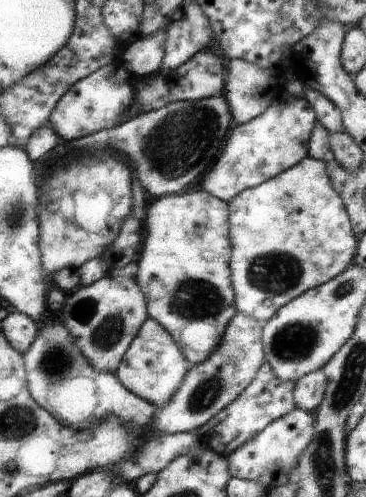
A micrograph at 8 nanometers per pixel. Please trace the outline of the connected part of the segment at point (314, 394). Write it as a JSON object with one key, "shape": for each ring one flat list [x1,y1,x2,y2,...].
{"shape":[[317,370,294,383,293,397,297,408,304,409,312,414,320,407,327,393,327,376,323,370]]}

